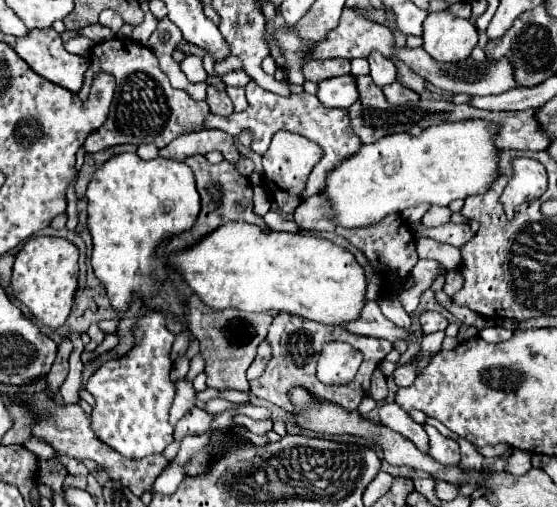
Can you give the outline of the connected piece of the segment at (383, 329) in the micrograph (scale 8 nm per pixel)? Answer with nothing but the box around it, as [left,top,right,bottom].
[347,302,415,344]

